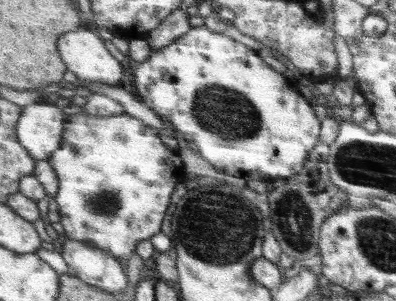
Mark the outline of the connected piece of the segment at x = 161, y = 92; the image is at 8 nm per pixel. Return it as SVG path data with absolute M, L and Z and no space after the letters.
M205 25L201 27L192 27L187 34L184 34L181 38L178 38L175 42L168 44L168 46L153 52L148 59L137 65L134 72L134 86L137 95L140 100L151 108L157 115L164 120L169 120L170 123L179 131L184 134L184 140L186 145L196 144L198 146L198 154L206 162L210 162L212 166L216 166L218 170L224 170L226 174L232 174L232 176L240 176L240 180L282 180L282 178L292 178L294 175L298 175L298 172L302 172L305 168L306 160L309 160L314 146L317 146L318 136L321 136L320 120L318 116L314 114L312 106L308 104L308 100L282 76L282 73L276 71L274 67L270 67L270 64L266 63L266 60L262 59L262 56L254 50L231 40L224 34L218 34L208 29Z

